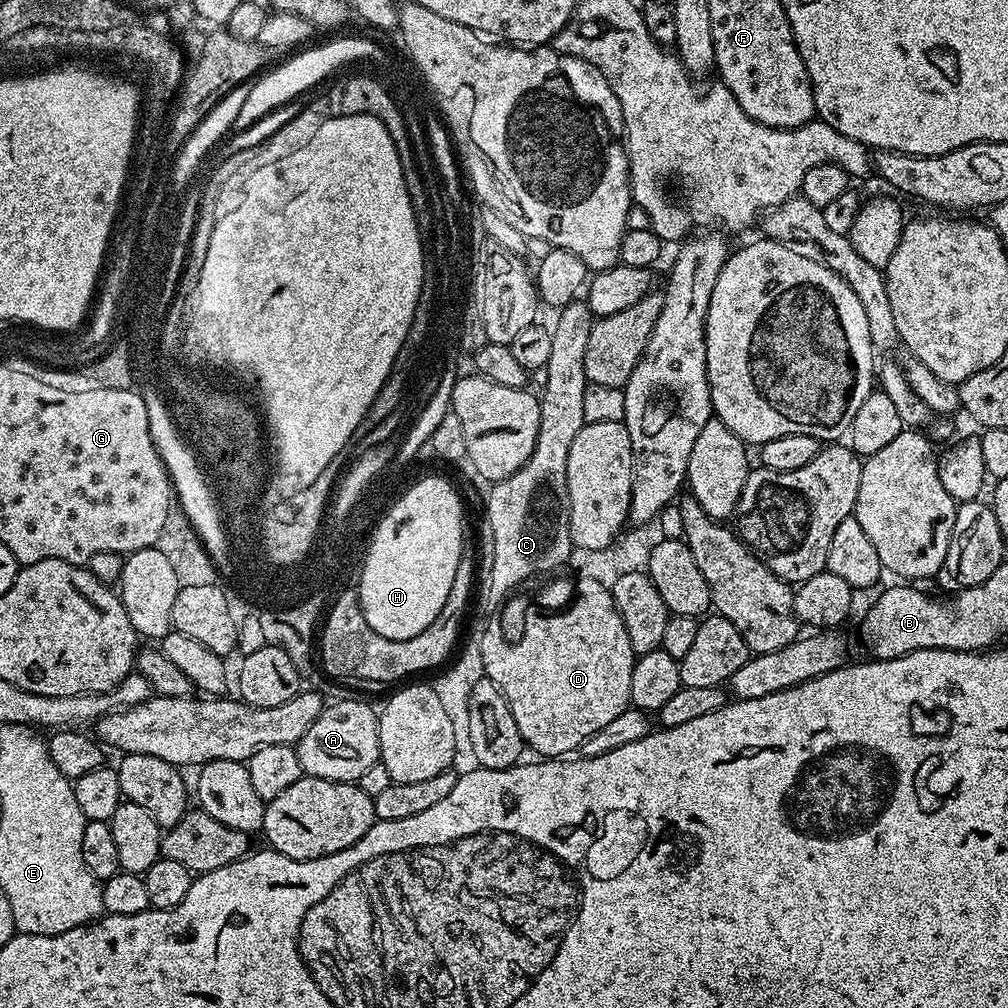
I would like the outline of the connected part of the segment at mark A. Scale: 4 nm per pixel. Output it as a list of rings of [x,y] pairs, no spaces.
[[[360,700],[329,703],[314,726],[302,734],[294,747],[304,775],[323,780],[359,782],[370,766],[380,763],[380,717],[377,709]]]

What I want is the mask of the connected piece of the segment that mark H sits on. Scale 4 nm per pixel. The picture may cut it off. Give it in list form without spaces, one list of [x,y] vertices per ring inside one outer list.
[[[427,478],[427,482],[414,486],[401,500],[394,502],[392,516],[378,526],[376,541],[370,542],[369,567],[362,574],[362,612],[368,612],[368,622],[382,638],[405,640],[422,634],[438,610],[446,606],[450,586],[454,586],[454,574],[458,574],[458,562],[466,533],[464,533],[464,508],[460,505],[461,493],[457,489],[448,492],[448,485],[440,484],[438,478]]]

